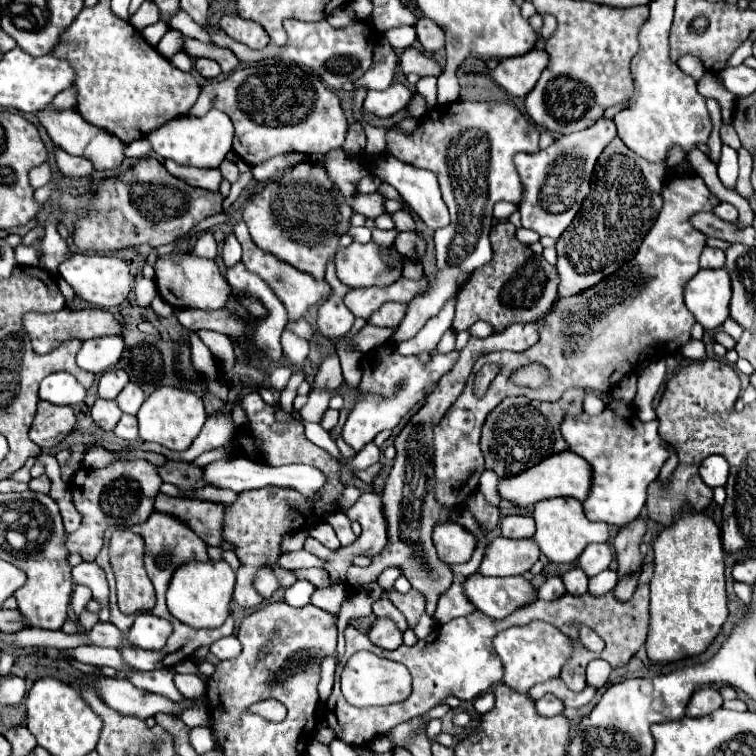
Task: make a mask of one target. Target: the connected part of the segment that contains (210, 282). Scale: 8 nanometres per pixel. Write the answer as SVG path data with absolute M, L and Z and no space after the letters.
M187 258L181 264L173 264L173 260L157 260L155 262L155 284L157 284L161 298L173 308L219 310L227 304L231 296L231 286L221 276L215 260Z

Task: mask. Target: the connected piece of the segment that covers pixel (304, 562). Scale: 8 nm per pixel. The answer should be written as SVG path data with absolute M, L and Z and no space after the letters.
M307 550L301 552L289 552L289 554L281 554L278 563L287 570L297 570L297 568L325 568L325 560L309 554Z

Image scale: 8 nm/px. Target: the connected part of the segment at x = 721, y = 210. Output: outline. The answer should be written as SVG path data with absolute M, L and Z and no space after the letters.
M717 204L713 208L713 214L725 222L735 222L737 220L737 208L731 204Z

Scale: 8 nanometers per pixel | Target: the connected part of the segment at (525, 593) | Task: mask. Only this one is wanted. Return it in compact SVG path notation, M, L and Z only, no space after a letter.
M471 574L463 582L467 600L491 618L505 618L513 610L531 602L535 588L523 576L511 578L485 578Z

